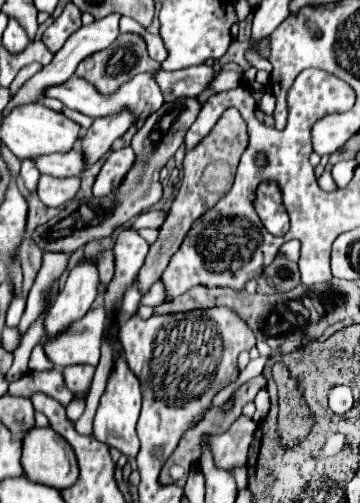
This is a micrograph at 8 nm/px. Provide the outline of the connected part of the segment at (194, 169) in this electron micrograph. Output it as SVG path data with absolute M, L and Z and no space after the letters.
M230 107L230 109L226 109L222 113L222 117L214 125L214 129L190 153L186 153L182 185L180 185L178 195L176 195L176 199L174 199L174 203L170 207L168 219L160 227L160 235L158 235L156 243L150 245L146 263L140 269L140 281L138 281L140 295L146 295L148 289L160 279L160 275L164 273L164 269L170 263L170 257L178 251L178 247L180 247L184 235L188 233L188 229L192 227L192 223L200 215L204 215L208 209L212 209L218 203L218 199L224 197L230 191L234 175L236 175L238 161L240 161L240 155L246 149L246 145L248 145L246 123L240 117L240 113Z

